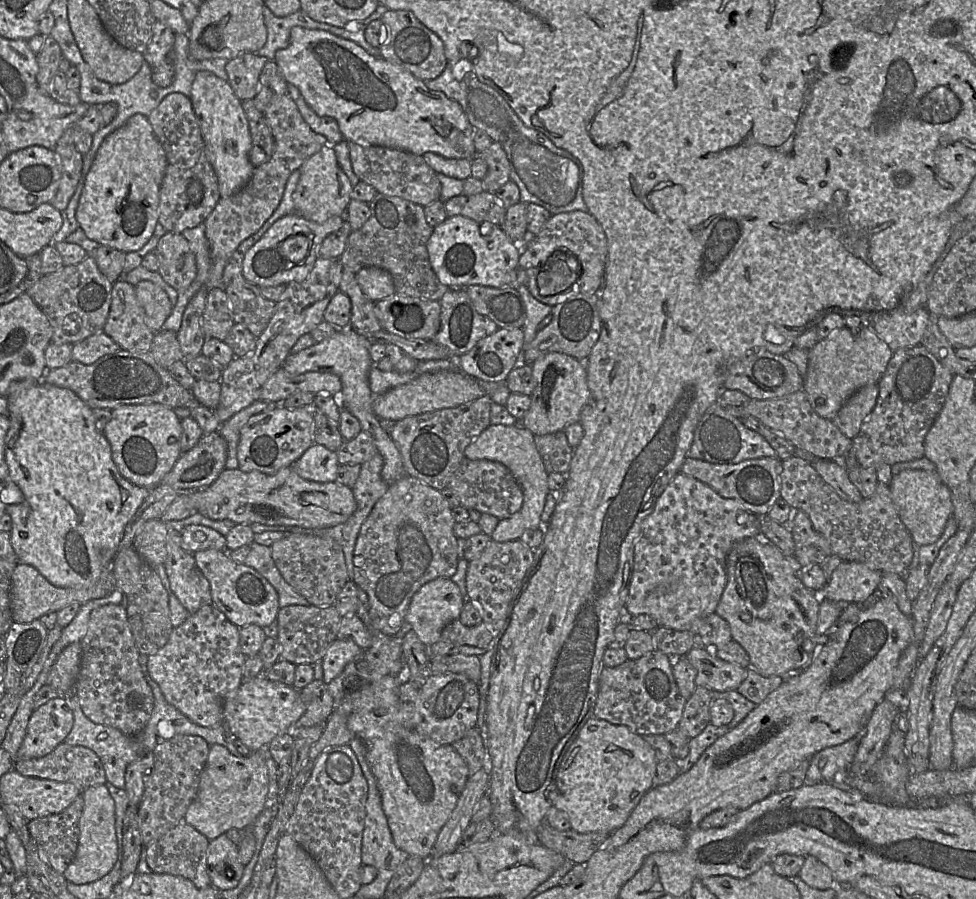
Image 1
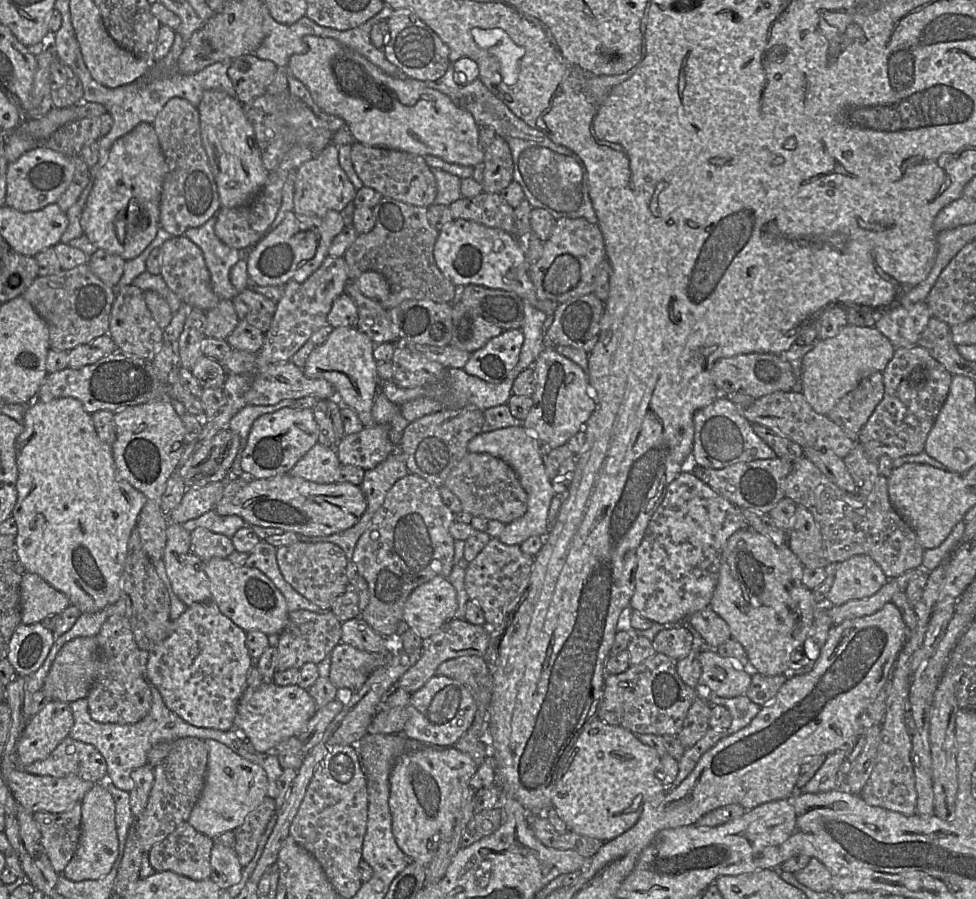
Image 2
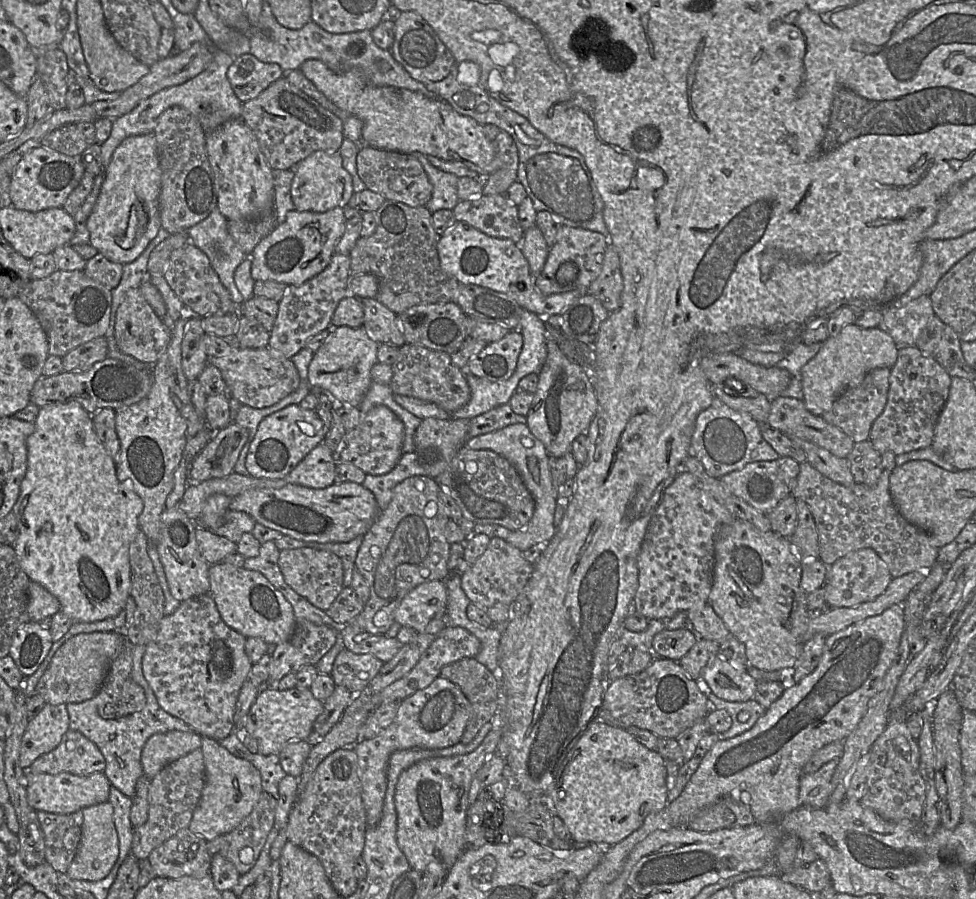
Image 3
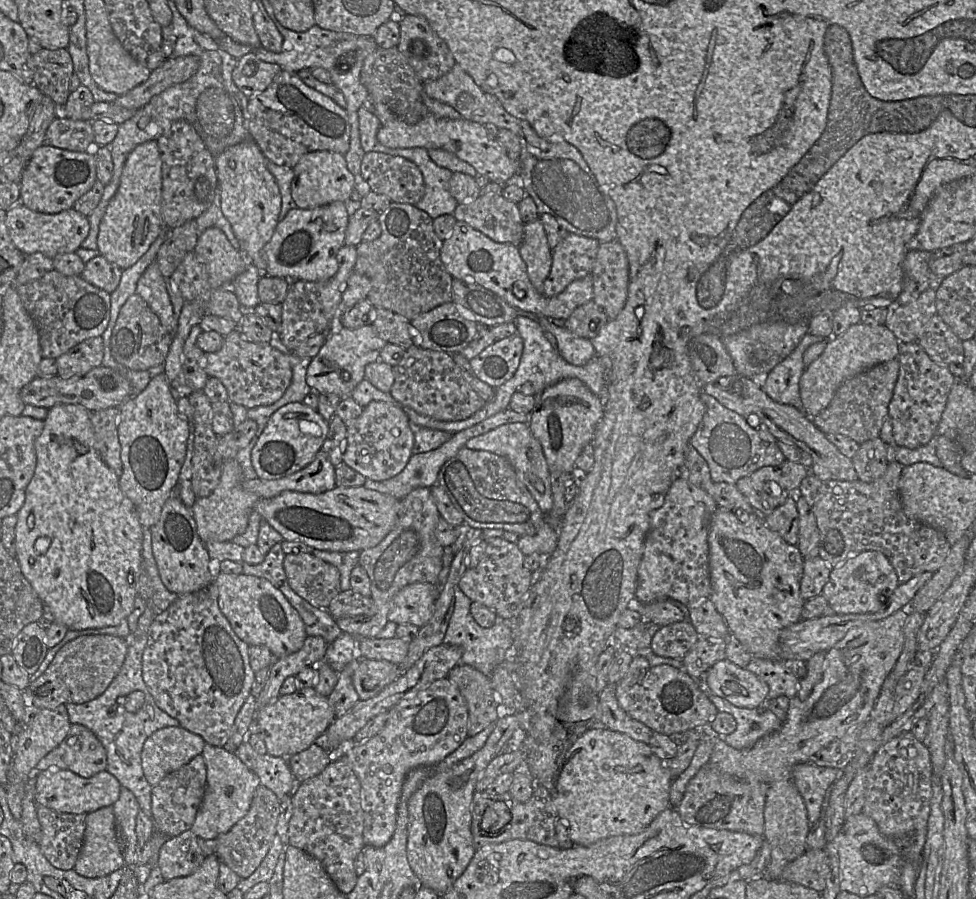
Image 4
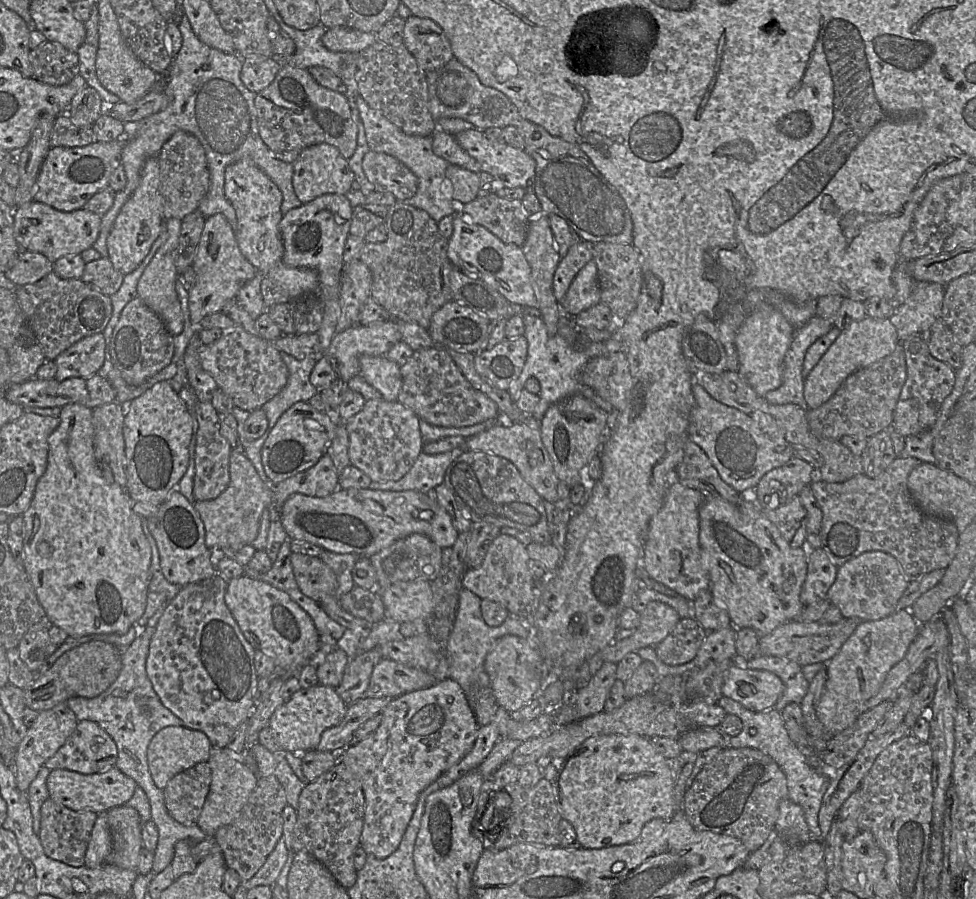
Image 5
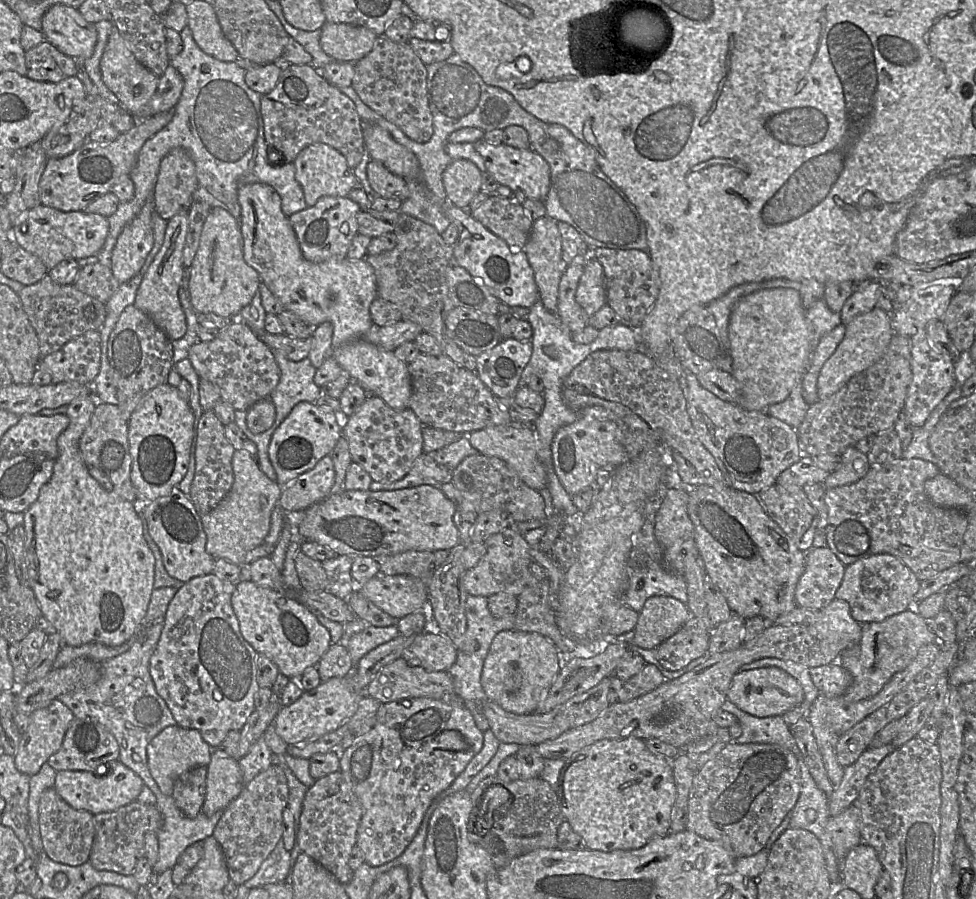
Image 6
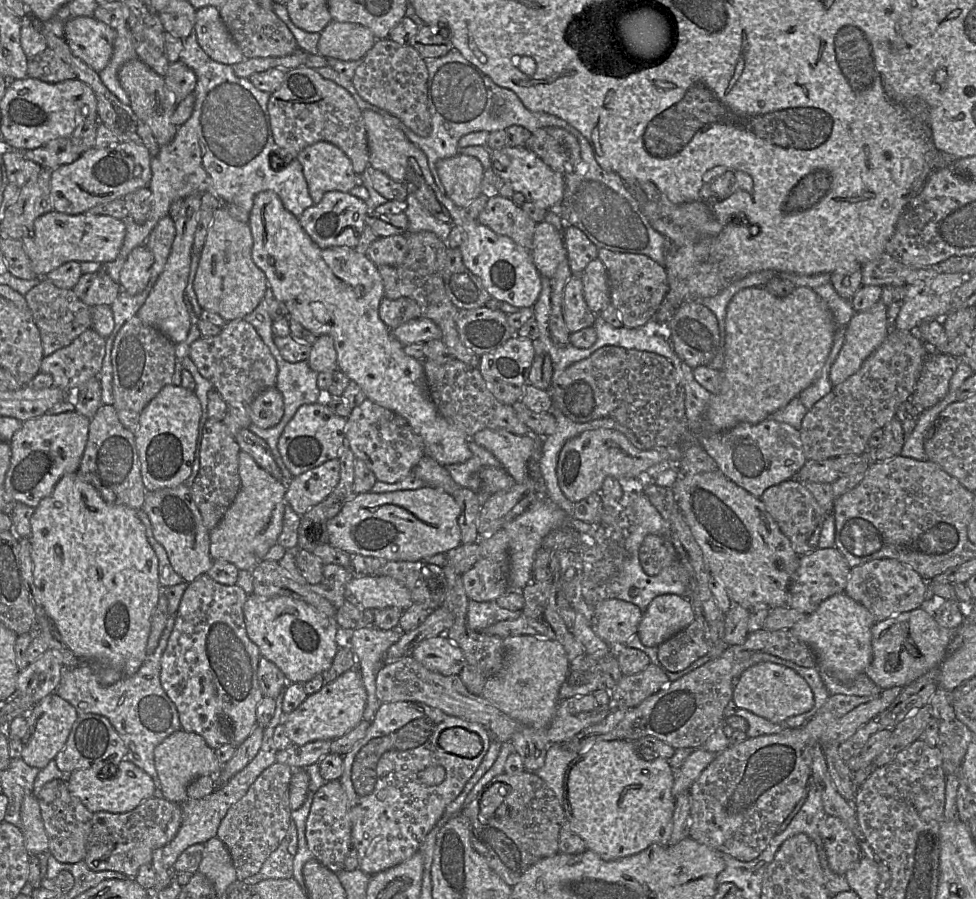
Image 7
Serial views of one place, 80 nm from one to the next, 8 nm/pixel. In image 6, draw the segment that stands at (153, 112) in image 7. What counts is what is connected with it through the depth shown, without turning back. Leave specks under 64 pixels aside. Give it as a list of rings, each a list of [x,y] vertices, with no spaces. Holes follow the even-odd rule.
[[[114,25],[100,61],[100,70],[104,84],[131,114],[137,114],[147,106],[157,91],[159,77],[136,59]]]

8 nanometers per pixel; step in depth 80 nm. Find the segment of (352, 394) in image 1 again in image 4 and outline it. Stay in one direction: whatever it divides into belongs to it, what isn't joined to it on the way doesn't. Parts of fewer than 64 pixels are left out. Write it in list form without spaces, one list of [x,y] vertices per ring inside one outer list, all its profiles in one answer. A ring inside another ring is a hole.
[[[372,324],[357,329],[336,326],[327,334],[327,341],[308,367],[307,384],[317,394],[334,393],[341,398],[350,397],[355,387],[365,379],[365,367],[380,360],[380,353],[388,342],[377,334]]]

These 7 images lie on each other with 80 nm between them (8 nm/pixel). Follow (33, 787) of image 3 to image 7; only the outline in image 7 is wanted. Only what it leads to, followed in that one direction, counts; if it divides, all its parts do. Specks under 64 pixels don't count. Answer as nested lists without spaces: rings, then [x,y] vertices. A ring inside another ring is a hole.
[[[126,758],[117,764],[94,765],[90,768],[76,770],[67,776],[66,781],[70,793],[92,813],[131,811],[143,801],[154,797],[156,791],[153,779]]]

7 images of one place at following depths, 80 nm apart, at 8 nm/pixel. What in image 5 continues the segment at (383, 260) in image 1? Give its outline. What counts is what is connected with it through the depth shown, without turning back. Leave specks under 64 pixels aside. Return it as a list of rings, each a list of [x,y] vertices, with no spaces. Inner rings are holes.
[[[400,201],[389,207],[384,225],[387,239],[379,243],[366,242],[359,257],[372,274],[371,298],[387,311],[390,319],[414,322],[427,330],[433,314],[453,299],[450,287],[451,264],[447,256],[448,240],[440,234],[437,222],[426,211]]]

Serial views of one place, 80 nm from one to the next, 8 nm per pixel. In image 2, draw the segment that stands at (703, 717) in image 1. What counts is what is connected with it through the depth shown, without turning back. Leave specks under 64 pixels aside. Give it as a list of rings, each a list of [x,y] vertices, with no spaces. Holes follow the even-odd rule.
[[[698,697],[688,710],[677,738],[685,749],[693,747],[709,729],[712,705]]]

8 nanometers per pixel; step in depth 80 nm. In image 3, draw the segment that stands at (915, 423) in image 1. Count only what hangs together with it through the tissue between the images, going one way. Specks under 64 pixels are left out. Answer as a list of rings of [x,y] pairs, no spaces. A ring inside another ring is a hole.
[[[916,345],[899,348],[897,360],[891,368],[885,408],[871,427],[868,440],[874,448],[881,455],[887,451],[900,455],[931,446],[936,422],[948,398],[951,379],[952,377],[937,361],[926,356]]]

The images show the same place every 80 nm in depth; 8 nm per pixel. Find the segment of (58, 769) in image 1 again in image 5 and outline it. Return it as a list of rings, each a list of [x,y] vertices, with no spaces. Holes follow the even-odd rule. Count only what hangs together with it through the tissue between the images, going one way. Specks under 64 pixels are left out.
[[[81,720],[59,750],[44,766],[80,774],[102,773],[115,765],[117,746],[96,722]]]

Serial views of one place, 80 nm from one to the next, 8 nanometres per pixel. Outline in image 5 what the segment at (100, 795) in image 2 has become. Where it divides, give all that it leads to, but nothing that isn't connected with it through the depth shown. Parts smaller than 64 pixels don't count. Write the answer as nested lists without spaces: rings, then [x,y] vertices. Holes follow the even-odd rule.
[[[98,814],[88,842],[84,866],[95,869],[105,863],[112,849],[112,836],[106,814]]]

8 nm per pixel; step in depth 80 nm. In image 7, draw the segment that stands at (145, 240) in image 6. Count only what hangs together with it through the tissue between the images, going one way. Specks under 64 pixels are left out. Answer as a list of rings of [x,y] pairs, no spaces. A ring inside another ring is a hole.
[[[145,245],[134,248],[121,269],[119,284],[129,295],[141,293],[150,279],[153,255]]]

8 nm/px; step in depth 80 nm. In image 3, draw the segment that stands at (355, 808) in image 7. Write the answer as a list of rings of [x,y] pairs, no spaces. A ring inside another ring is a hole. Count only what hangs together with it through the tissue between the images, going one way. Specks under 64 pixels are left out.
[[[439,676],[425,689],[404,699],[399,704],[394,721],[379,735],[354,744],[367,826],[376,826],[382,817],[390,756],[398,750],[447,748],[459,743],[471,712],[471,703],[460,688]]]

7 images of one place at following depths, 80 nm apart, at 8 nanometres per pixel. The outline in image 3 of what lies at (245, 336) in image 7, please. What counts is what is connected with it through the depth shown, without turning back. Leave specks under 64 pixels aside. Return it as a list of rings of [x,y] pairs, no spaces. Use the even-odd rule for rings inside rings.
[[[230,340],[230,351],[221,357],[209,357],[209,363],[216,366],[227,385],[227,395],[242,405],[253,408],[266,408],[295,391],[300,384],[300,376],[291,359],[280,352],[264,347],[259,349],[242,348]]]

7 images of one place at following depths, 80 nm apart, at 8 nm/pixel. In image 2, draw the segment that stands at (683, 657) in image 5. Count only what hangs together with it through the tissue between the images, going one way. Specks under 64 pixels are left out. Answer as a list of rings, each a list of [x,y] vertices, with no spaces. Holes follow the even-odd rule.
[[[667,626],[655,636],[652,643],[656,652],[679,660],[692,650],[693,641],[693,635],[686,626]]]

